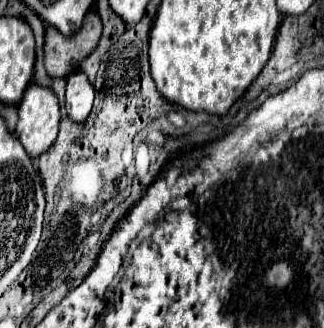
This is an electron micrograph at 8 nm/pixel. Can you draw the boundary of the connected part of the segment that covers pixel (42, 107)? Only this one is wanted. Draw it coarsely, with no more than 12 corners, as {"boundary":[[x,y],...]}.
{"boundary":[[29,85],[19,103],[17,139],[31,157],[59,131],[57,95]]}

